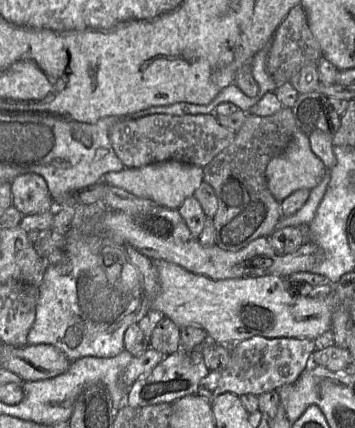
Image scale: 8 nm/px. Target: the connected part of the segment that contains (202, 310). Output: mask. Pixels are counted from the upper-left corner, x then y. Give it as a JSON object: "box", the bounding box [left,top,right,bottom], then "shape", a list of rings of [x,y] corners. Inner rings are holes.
{"box":[150,260,331,345],"shape":[[[155,260],[159,288],[150,309],[160,311],[179,328],[202,327],[210,341],[234,345],[254,336],[317,339],[331,329],[329,296],[312,298],[294,292],[286,278],[277,275],[213,280],[183,267]]]}

